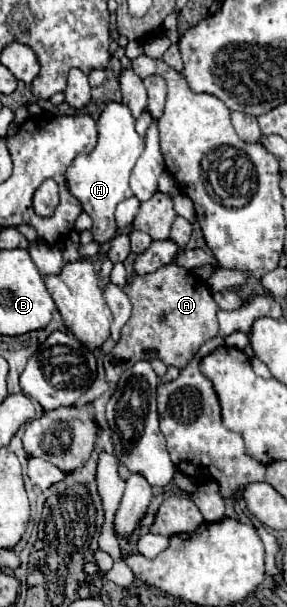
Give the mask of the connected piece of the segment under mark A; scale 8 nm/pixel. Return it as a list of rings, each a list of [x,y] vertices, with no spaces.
[[[175,263],[163,265],[155,273],[133,277],[133,281],[125,287],[125,293],[133,303],[133,313],[121,331],[119,343],[105,357],[105,375],[109,383],[117,383],[121,373],[141,359],[161,359],[167,367],[175,365],[183,369],[203,343],[219,335],[219,307],[215,305],[205,281]]]

